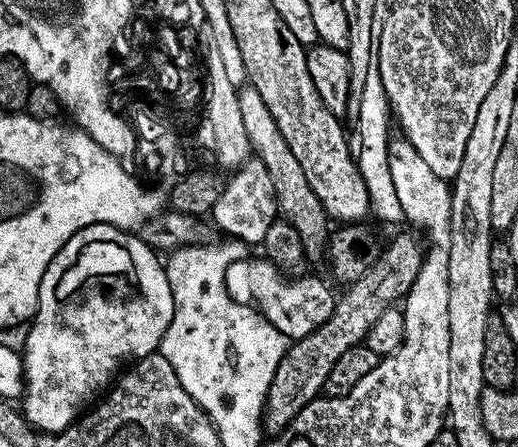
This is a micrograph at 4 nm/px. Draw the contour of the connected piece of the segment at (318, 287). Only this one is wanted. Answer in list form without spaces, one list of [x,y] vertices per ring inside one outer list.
[[[246,258],[236,260],[229,267],[229,273],[225,275],[225,286],[230,296],[241,302],[248,302],[271,322],[271,326],[275,326],[275,330],[294,341],[323,326],[323,322],[327,322],[327,318],[331,318],[333,313],[335,292],[332,292],[319,277],[313,275],[290,278],[284,276],[270,260]]]

